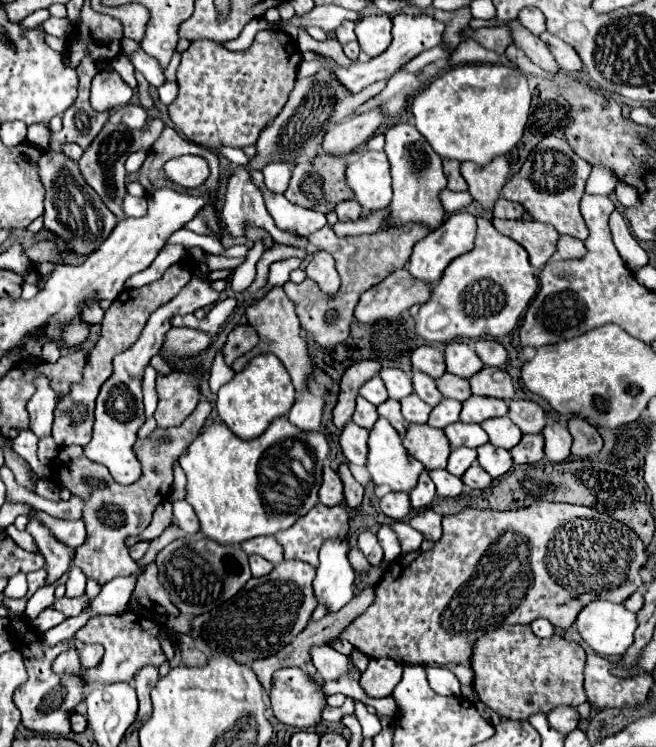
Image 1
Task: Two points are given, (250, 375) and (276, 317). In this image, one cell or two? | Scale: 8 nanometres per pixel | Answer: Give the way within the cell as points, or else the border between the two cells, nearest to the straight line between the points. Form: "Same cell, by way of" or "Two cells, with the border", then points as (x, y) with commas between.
Two cells, with the border (235, 373), (242, 371), (258, 355), (276, 355), (290, 374), (296, 395)

